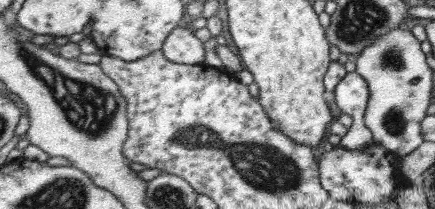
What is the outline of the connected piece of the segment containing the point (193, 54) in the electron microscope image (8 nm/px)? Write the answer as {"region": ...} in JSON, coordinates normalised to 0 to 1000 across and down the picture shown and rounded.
{"region":[[[407,120],[395,144],[370,234],[398,297],[428,311],[455,311],[469,292],[469,220],[425,120]]]}

